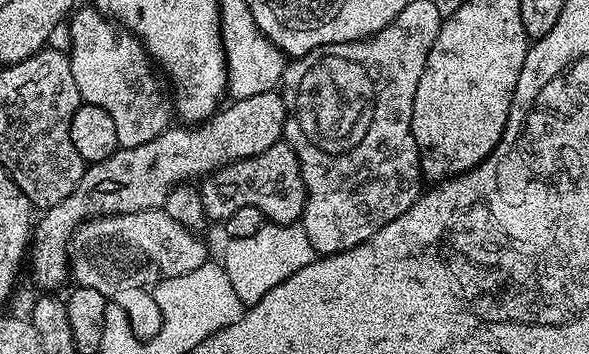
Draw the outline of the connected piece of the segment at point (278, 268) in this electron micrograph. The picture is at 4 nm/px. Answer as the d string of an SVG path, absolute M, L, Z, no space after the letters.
M266 222L259 230L255 230L255 234L247 238L226 239L224 243L225 253L219 257L219 263L224 268L227 278L231 278L231 286L245 306L259 302L259 298L263 298L267 290L275 290L279 282L303 270L303 266L307 266L315 258L311 238L307 238L307 230L302 228L300 223Z

